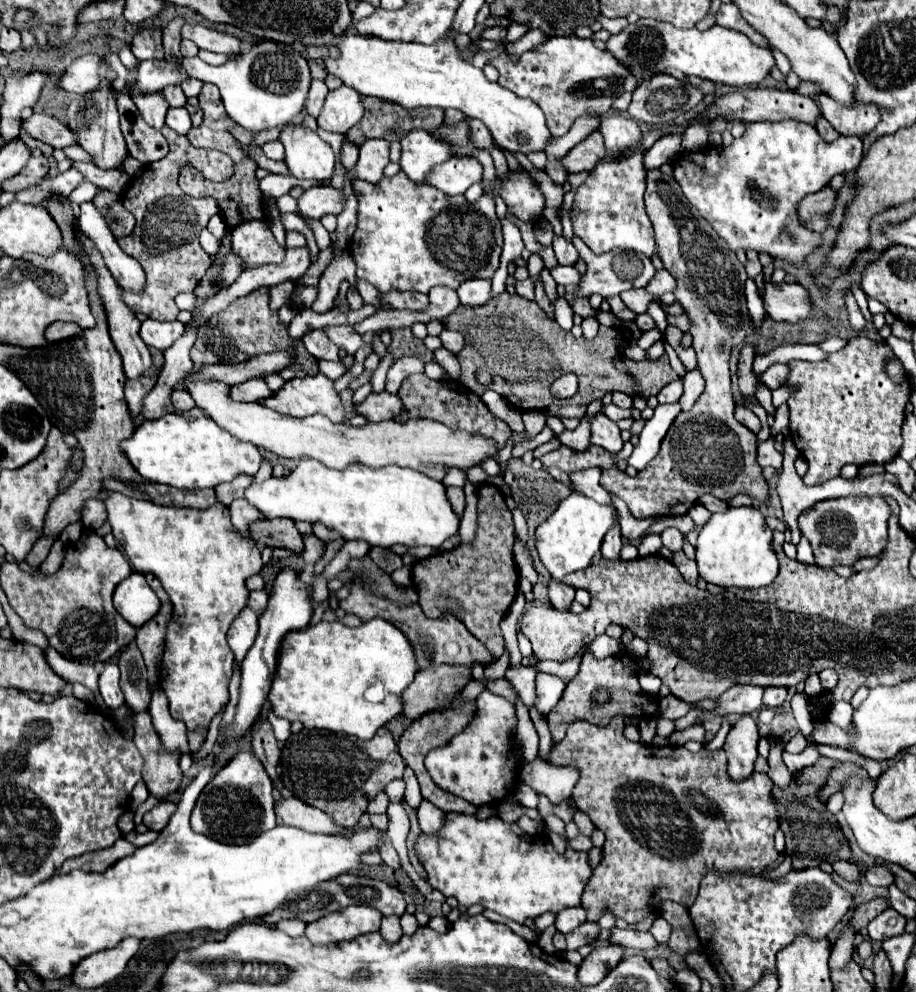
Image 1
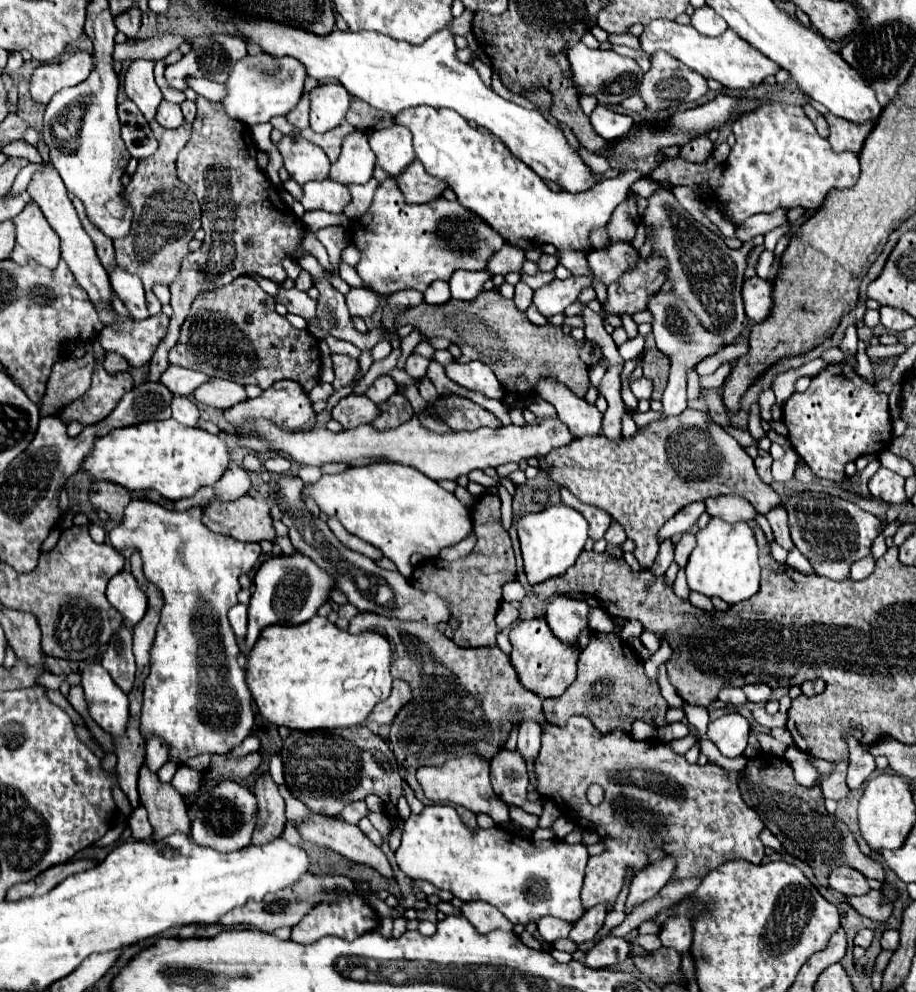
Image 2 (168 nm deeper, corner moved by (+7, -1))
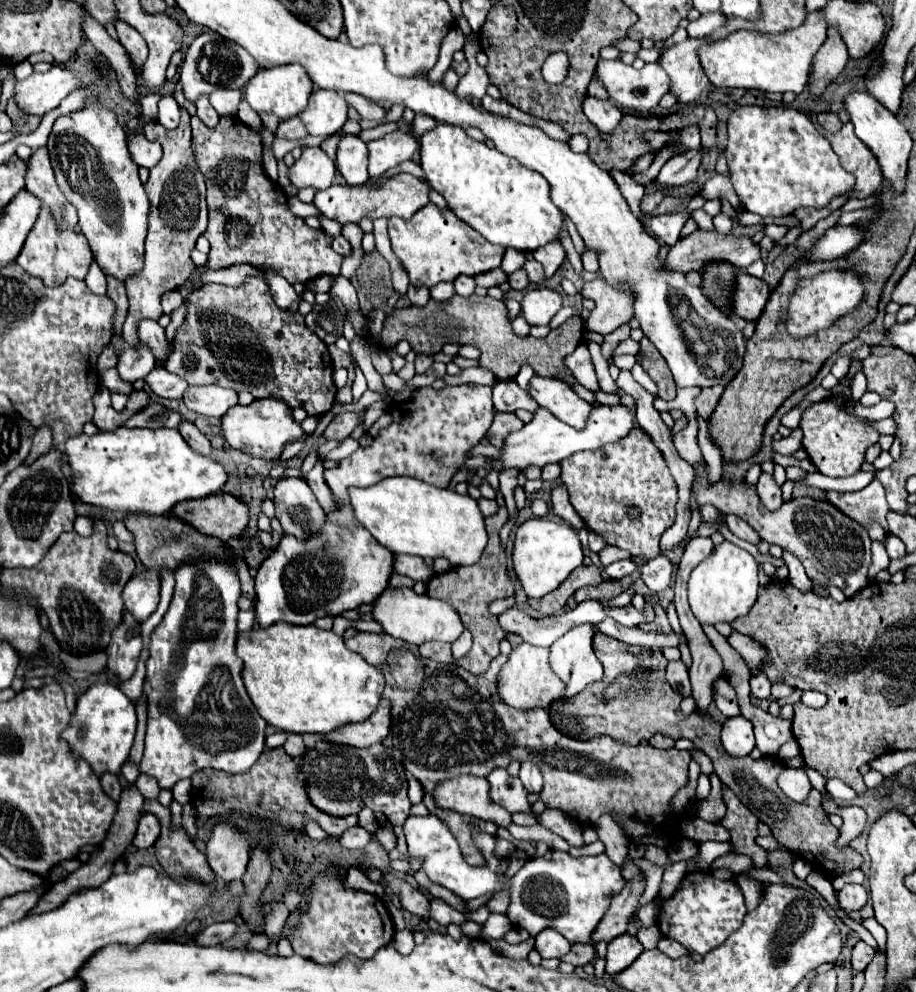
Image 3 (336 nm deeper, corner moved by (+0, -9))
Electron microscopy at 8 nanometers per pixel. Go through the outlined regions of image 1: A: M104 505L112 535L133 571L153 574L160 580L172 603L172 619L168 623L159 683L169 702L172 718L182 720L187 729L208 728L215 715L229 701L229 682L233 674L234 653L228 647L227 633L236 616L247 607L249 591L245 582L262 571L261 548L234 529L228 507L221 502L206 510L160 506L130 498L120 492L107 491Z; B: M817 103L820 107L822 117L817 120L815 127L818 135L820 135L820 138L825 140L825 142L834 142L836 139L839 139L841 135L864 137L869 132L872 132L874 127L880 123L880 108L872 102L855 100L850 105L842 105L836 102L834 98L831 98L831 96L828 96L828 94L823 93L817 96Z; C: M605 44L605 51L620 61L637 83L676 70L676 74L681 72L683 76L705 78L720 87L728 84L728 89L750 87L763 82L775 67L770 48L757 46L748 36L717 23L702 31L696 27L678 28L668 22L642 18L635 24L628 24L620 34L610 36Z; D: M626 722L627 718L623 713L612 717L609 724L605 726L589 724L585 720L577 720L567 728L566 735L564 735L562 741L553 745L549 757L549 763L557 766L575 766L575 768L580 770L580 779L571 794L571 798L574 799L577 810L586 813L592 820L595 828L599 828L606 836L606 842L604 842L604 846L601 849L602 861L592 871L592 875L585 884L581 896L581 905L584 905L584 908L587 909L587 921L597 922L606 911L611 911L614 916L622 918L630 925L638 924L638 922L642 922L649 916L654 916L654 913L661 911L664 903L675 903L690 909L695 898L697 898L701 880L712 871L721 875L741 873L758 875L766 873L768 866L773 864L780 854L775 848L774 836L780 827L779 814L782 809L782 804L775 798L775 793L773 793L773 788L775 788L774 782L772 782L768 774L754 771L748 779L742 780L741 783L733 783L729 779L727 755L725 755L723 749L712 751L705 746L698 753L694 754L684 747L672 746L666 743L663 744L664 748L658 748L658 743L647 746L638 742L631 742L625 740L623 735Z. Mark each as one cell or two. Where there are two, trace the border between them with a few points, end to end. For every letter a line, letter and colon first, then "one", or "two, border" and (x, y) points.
A: one
B: two, border (822, 117), (832, 126), (841, 134)
C: one
D: one

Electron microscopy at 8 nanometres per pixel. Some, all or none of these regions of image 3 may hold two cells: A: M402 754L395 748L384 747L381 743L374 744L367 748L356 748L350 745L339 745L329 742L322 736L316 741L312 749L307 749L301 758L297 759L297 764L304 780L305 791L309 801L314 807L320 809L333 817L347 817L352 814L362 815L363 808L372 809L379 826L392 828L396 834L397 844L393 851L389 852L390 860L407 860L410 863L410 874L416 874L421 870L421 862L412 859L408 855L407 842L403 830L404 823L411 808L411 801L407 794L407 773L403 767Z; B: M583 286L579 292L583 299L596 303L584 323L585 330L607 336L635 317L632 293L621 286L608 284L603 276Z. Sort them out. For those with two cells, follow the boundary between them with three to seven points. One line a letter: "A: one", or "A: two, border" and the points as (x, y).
A: one
B: one

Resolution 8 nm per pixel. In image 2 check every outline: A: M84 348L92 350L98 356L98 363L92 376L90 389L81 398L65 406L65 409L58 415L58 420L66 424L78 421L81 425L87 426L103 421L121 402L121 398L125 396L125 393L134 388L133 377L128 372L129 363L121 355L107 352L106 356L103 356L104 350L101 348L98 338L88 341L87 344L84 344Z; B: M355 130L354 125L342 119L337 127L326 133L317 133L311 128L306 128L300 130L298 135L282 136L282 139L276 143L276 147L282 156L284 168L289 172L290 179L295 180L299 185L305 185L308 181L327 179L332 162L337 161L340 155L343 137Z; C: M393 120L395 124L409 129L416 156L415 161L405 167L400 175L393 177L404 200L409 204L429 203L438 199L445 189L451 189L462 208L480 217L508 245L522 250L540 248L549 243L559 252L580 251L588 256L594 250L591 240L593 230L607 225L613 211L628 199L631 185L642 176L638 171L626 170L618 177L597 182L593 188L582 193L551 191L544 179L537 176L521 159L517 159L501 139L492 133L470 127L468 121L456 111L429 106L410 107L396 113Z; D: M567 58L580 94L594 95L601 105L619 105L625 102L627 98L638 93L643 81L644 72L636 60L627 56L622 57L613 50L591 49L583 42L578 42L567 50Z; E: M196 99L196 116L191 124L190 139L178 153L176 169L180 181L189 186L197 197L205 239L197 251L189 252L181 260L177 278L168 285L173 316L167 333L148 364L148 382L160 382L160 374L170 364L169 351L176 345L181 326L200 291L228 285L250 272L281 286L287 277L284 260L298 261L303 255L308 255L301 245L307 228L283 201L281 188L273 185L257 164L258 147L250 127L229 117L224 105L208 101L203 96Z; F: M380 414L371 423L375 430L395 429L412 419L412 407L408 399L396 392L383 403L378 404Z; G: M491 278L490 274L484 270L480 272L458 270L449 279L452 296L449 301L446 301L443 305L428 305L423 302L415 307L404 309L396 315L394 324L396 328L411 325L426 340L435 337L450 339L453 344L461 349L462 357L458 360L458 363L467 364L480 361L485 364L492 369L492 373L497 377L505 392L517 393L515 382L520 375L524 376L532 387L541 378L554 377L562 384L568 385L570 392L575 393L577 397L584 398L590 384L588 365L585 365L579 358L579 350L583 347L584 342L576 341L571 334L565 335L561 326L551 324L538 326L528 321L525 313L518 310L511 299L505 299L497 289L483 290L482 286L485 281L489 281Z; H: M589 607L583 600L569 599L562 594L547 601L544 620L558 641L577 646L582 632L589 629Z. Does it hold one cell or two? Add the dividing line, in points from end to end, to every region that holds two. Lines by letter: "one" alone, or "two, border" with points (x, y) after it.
A: two, border (104, 356), (101, 365), (110, 375), (127, 371)
B: two, border (299, 134), (316, 144), (331, 162)
C: two, border (416, 157), (430, 175), (442, 180), (448, 187)
D: one
E: one
F: one
G: two, border (484, 290), (469, 300), (452, 298)
H: one

